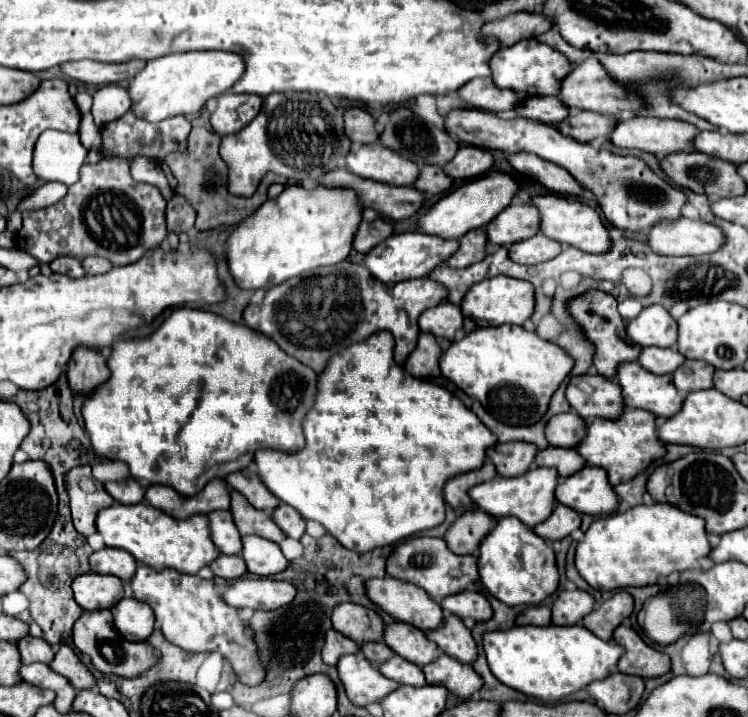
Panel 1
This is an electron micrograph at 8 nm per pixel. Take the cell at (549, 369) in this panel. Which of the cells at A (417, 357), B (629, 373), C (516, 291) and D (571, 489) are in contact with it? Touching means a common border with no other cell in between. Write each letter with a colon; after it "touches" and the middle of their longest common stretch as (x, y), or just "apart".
A: touches (438, 363)
B: apart
C: touches (503, 324)
D: apart

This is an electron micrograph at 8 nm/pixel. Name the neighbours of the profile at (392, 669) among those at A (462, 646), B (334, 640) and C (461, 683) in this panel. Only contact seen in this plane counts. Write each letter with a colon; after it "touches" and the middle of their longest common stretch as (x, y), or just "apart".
A: apart
B: apart
C: touches (423, 674)

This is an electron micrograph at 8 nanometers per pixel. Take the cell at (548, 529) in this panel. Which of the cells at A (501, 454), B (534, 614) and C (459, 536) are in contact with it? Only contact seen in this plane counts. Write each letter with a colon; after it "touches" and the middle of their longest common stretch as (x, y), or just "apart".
A: apart
B: apart
C: apart

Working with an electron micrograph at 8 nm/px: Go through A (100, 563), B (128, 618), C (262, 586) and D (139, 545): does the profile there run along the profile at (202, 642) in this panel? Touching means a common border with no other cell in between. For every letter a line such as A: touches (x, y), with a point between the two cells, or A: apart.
A: touches (133, 573)
B: touches (148, 605)
C: touches (226, 602)
D: touches (166, 567)

